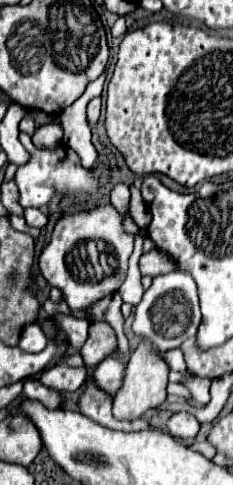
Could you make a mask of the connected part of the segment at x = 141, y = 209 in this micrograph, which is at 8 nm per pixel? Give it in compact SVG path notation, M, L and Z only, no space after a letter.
M130 185L130 206L129 212L133 222L139 226L139 228L147 228L149 226L149 220L151 220L151 214L148 212L147 205L143 202L141 191Z

